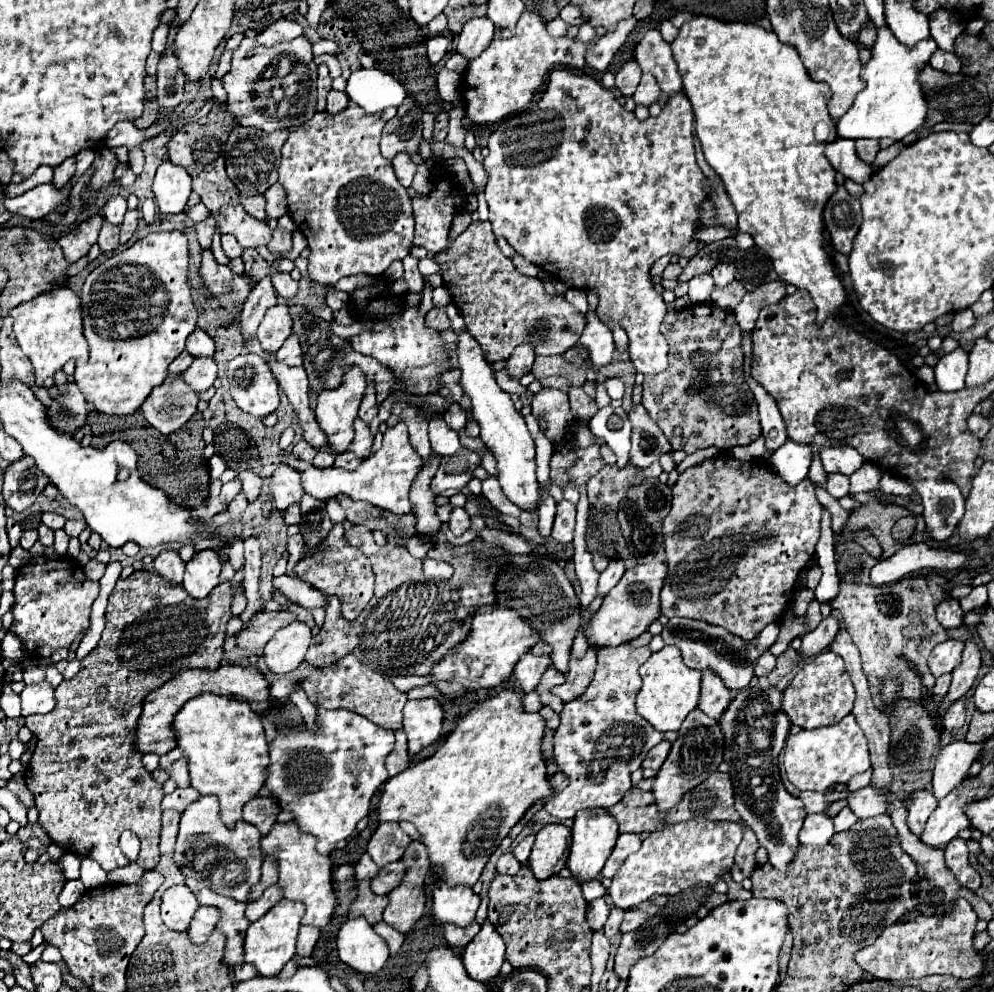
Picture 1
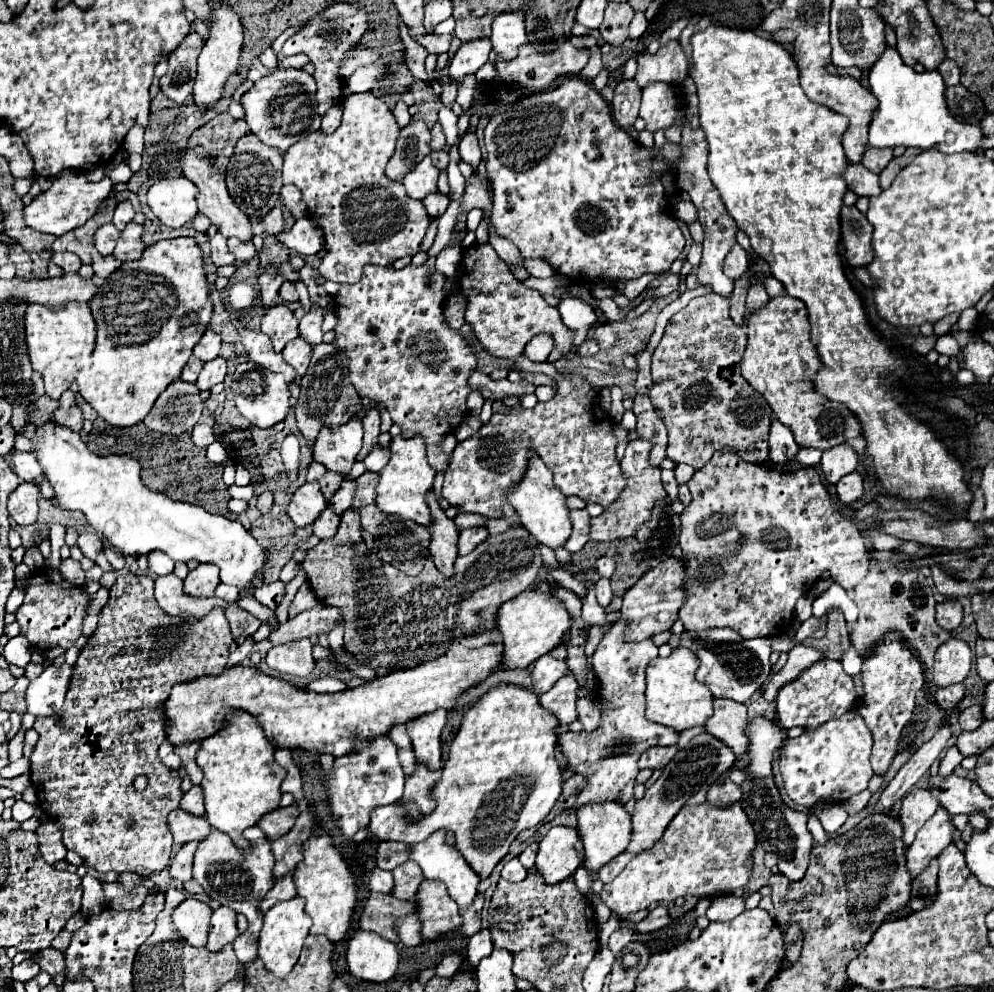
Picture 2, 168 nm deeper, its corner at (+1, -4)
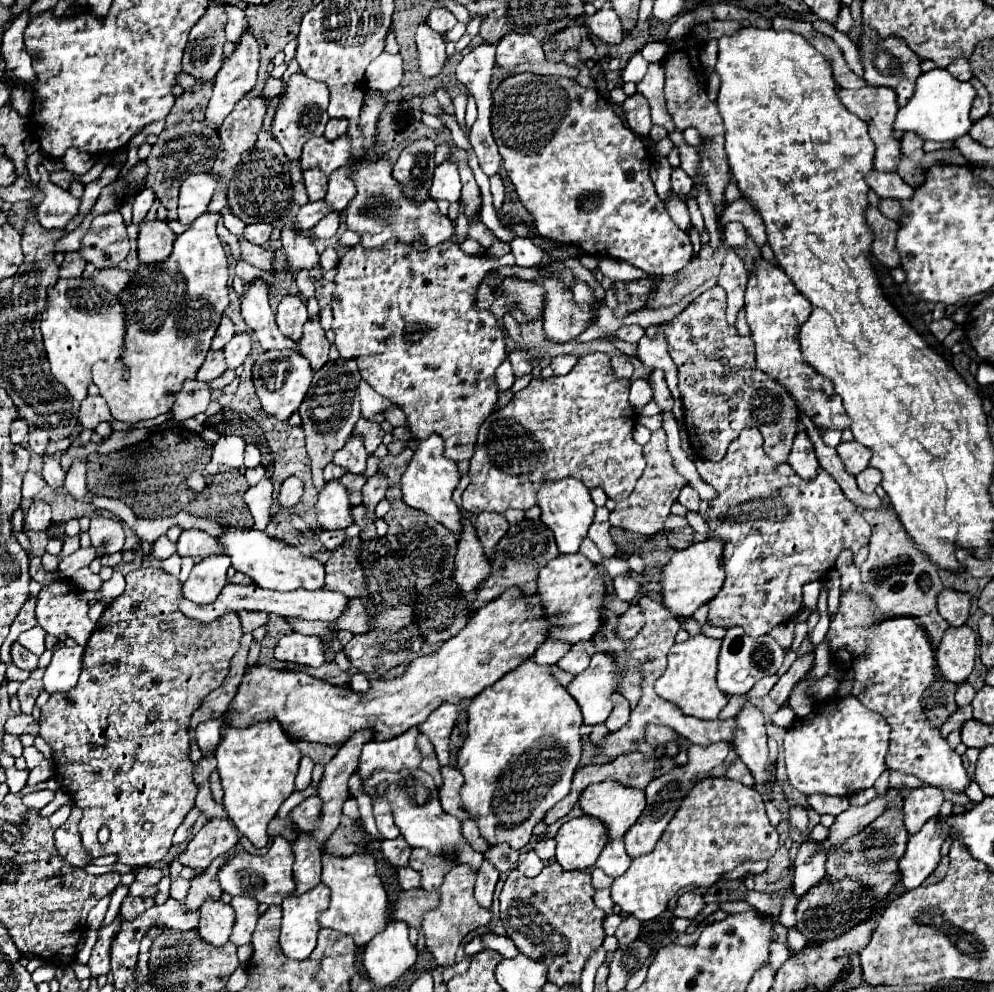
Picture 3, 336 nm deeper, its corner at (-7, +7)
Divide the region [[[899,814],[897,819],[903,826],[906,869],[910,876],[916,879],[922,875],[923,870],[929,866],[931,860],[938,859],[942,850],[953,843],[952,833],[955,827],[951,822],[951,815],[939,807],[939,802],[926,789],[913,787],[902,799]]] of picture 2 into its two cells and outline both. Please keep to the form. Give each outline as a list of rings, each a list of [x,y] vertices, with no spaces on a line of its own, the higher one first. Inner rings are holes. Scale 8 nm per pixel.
[[[921,788],[911,789],[906,797],[902,799],[897,819],[903,826],[903,842],[905,847],[910,847],[915,840],[916,833],[924,826],[936,810],[938,810],[939,802],[934,799],[931,792]]]
[[[938,807],[934,816],[918,830],[912,845],[905,847],[906,869],[913,879],[922,875],[930,861],[938,859],[942,850],[953,843],[954,830],[951,815]]]

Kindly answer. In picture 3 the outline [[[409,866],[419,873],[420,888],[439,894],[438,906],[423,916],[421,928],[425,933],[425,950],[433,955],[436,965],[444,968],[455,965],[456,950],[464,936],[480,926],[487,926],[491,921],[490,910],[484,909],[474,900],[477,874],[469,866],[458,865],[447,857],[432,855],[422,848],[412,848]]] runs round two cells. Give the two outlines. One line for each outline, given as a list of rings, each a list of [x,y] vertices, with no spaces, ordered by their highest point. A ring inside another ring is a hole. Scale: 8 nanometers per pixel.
[[[412,848],[409,866],[418,872],[420,888],[426,891],[437,891],[450,868],[457,864],[444,856],[432,855],[422,848]]]
[[[456,865],[447,871],[437,892],[438,906],[423,916],[422,930],[425,933],[425,950],[435,959],[435,964],[444,968],[455,965],[456,950],[464,936],[480,926],[487,926],[491,921],[491,912],[474,900],[474,884],[477,874],[469,866]]]

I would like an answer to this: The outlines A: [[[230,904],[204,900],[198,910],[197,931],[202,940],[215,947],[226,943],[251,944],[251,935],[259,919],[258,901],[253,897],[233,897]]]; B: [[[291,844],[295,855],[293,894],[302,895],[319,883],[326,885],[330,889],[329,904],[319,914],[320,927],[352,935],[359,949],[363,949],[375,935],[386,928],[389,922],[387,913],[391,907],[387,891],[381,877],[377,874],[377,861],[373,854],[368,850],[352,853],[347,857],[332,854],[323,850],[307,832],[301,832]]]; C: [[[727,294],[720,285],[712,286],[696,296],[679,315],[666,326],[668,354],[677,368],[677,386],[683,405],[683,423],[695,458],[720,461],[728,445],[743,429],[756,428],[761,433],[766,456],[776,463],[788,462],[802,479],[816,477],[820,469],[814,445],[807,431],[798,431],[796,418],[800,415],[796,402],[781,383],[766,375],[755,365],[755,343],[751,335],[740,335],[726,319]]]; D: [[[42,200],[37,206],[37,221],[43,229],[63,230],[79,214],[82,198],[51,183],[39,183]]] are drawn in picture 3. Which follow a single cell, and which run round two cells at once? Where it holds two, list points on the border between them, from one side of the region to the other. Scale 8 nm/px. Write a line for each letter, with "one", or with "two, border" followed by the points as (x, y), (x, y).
A: two, border (230, 904), (234, 912), (234, 919), (228, 937), (229, 941)
B: two, border (323, 850), (320, 855), (321, 882)
C: two, border (797, 430), (788, 453), (788, 461)
D: one

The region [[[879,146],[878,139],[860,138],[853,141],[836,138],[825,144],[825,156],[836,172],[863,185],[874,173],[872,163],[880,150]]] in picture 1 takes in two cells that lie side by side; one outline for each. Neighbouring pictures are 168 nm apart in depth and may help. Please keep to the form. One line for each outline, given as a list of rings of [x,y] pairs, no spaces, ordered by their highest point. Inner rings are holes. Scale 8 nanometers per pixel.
[[[836,138],[832,142],[827,142],[825,156],[836,172],[841,172],[845,178],[853,180],[855,183],[863,185],[874,173],[872,165],[863,162],[856,155],[853,140]]]
[[[855,139],[856,155],[865,163],[872,165],[875,155],[880,150],[878,139]]]

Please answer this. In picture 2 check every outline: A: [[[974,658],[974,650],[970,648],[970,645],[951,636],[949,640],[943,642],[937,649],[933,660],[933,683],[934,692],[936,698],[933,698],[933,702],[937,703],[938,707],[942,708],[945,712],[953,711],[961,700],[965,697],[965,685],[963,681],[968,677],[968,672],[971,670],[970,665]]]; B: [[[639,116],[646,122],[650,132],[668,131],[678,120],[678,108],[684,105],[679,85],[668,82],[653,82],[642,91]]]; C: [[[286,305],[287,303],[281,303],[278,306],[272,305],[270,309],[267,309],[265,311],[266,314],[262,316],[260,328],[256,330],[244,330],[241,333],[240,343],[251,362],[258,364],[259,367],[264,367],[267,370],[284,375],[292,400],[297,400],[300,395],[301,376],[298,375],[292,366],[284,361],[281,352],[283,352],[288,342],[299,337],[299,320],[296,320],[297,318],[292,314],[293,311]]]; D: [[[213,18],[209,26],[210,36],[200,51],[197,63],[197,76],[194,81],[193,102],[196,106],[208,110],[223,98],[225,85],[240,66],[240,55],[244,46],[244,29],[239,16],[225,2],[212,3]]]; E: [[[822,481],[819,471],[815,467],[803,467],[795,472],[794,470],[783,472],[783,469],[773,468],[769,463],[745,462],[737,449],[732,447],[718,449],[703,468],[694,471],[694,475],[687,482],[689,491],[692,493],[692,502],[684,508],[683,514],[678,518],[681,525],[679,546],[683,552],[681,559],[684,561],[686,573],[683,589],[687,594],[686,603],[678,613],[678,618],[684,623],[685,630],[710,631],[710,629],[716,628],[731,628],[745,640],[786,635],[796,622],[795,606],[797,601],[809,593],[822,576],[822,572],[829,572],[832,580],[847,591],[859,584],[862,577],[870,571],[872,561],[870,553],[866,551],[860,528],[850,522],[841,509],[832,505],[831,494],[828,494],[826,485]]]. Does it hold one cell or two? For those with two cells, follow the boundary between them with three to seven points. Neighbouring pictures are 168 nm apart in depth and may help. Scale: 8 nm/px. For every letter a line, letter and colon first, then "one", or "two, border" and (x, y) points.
A: two, border (962, 683), (953, 683), (945, 687), (934, 688)
B: one
C: two, border (259, 329), (268, 336), (273, 349), (280, 353)
D: one
E: one

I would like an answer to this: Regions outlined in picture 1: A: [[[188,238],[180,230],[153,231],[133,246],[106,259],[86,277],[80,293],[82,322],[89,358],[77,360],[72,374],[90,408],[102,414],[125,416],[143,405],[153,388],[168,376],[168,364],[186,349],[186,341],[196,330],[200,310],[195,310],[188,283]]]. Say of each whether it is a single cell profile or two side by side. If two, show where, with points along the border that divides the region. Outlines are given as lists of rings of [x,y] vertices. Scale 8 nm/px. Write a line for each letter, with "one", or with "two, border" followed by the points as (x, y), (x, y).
A: one

